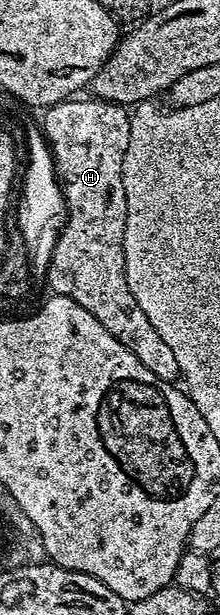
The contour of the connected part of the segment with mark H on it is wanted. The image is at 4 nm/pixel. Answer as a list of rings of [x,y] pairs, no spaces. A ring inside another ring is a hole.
[[[70,97],[64,103],[57,103],[44,112],[45,128],[43,134],[53,156],[53,169],[61,192],[65,194],[65,227],[57,238],[53,250],[53,264],[49,267],[47,284],[49,291],[62,295],[87,309],[119,345],[123,345],[143,366],[151,369],[155,377],[165,383],[173,383],[181,374],[179,364],[175,361],[175,353],[171,353],[171,345],[155,333],[151,321],[147,321],[147,313],[139,309],[135,297],[131,297],[131,289],[127,289],[127,273],[125,272],[125,254],[123,253],[123,229],[125,228],[125,186],[123,185],[123,161],[127,157],[127,141],[131,137],[131,115],[120,103],[108,103],[105,99],[88,97]]]

